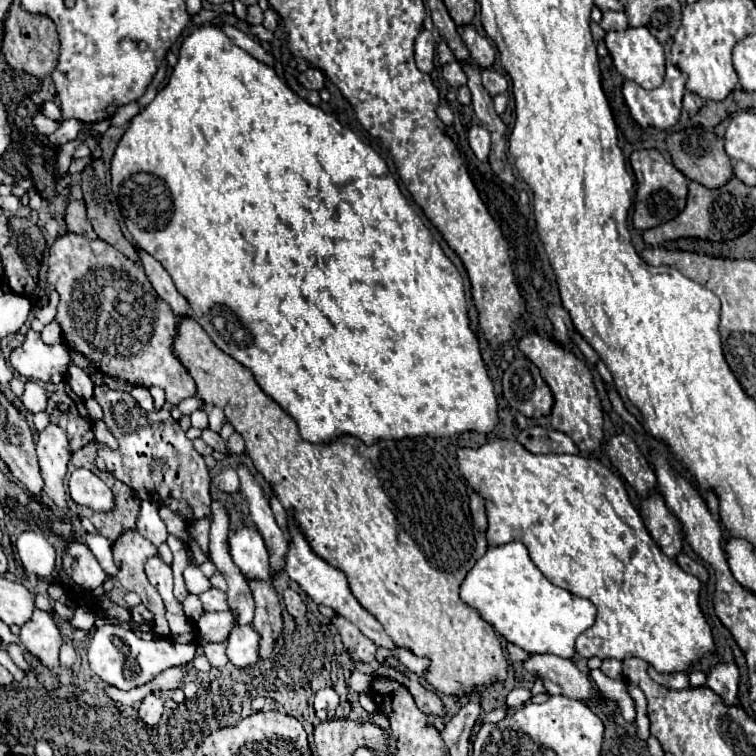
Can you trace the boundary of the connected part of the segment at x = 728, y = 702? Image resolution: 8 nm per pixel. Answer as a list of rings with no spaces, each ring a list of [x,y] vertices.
[[[719,662],[715,668],[711,668],[707,676],[709,688],[721,696],[725,706],[741,706],[737,698],[737,684],[739,684],[739,670],[735,664]]]

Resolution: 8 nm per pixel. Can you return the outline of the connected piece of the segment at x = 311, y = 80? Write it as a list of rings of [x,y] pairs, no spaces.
[[[309,68],[309,70],[307,70],[306,72],[299,73],[296,79],[302,86],[307,88],[308,90],[320,91],[325,87],[325,76],[319,69],[313,69],[316,68]]]

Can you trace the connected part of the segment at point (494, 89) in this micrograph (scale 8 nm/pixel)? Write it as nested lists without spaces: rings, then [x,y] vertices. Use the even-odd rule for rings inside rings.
[[[483,68],[481,70],[481,80],[483,80],[483,86],[485,90],[491,94],[491,96],[497,96],[501,92],[507,92],[507,78],[497,72],[495,68]]]

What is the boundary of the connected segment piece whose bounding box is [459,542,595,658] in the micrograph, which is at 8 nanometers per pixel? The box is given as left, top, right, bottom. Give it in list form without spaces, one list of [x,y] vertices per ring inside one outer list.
[[[521,542],[491,546],[467,574],[459,596],[467,606],[475,608],[499,636],[529,654],[573,658],[577,636],[595,622],[595,606],[585,598],[553,586],[533,564]]]

